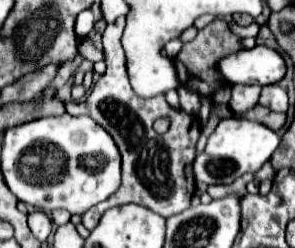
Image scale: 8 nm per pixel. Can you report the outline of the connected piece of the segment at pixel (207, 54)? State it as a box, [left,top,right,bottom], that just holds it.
[174,18,242,96]

